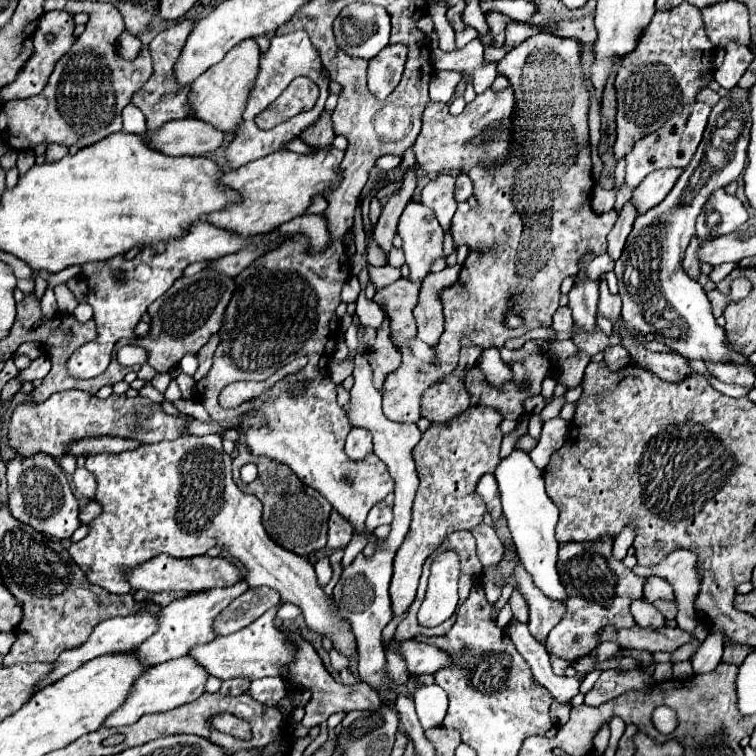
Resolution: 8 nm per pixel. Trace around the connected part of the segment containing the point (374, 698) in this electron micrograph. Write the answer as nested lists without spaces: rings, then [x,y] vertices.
[[[284,629],[284,633],[300,647],[300,649],[298,649],[298,655],[296,655],[296,661],[290,665],[290,667],[292,667],[292,669],[290,669],[292,679],[294,679],[298,685],[302,685],[302,687],[306,687],[306,689],[312,691],[312,699],[310,699],[310,703],[304,707],[304,709],[306,709],[306,715],[304,715],[304,719],[302,719],[302,725],[304,725],[306,729],[312,729],[314,725],[324,723],[332,713],[372,711],[372,709],[380,709],[380,707],[384,705],[382,699],[380,699],[380,695],[378,695],[378,691],[372,689],[372,687],[368,687],[366,683],[356,683],[356,685],[352,685],[352,687],[346,687],[346,685],[342,685],[342,683],[336,683],[336,681],[332,679],[332,675],[324,669],[324,665],[322,665],[320,657],[316,655],[314,647],[312,647],[302,635],[292,633],[292,631],[288,631],[288,629]]]

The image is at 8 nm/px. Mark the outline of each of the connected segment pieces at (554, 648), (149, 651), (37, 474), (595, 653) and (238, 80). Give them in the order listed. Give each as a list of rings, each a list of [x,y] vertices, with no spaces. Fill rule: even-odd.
[[[606,537],[594,543],[560,543],[558,573],[568,593],[568,611],[548,635],[546,647],[550,653],[568,661],[576,661],[588,655],[600,643],[596,635],[602,631],[602,627],[614,625],[622,629],[636,625],[634,617],[628,611],[628,605],[632,599],[642,597],[644,577],[638,579],[628,567],[622,565],[622,561],[616,561],[612,557],[612,539]]]
[[[242,581],[234,583],[232,587],[212,587],[212,589],[204,589],[204,591],[196,591],[192,595],[180,597],[176,601],[172,601],[168,607],[162,607],[162,621],[158,631],[146,639],[136,653],[140,655],[140,659],[146,665],[156,665],[168,659],[178,659],[184,657],[186,653],[190,653],[192,647],[196,645],[204,645],[212,639],[216,639],[216,631],[212,629],[212,621],[242,593],[246,591],[246,587],[242,587]]]
[[[36,453],[36,457],[16,457],[6,465],[6,481],[8,481],[8,507],[12,515],[36,531],[56,537],[70,539],[72,533],[80,527],[80,507],[74,497],[68,477],[58,465],[56,457],[48,457],[46,453]]]
[[[603,642],[596,647],[589,655],[597,663],[609,659],[619,651],[619,645],[616,642]]]
[[[244,39],[238,45],[234,45],[226,57],[206,69],[194,83],[192,83],[192,95],[190,103],[198,119],[212,123],[218,129],[224,129],[226,133],[232,133],[236,125],[240,125],[240,117],[244,113],[244,105],[248,101],[248,93],[252,91],[252,85],[256,83],[256,73],[260,65],[260,47],[256,39]]]

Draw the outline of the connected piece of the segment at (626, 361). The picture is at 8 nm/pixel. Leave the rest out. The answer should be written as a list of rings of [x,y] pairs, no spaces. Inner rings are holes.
[[[623,346],[607,347],[604,353],[604,361],[613,371],[630,364],[629,353]]]

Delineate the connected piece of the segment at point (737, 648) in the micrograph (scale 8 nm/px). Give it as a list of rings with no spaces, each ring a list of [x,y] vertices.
[[[726,643],[724,645],[724,657],[722,661],[724,663],[734,663],[734,665],[740,665],[742,659],[752,651],[752,647],[748,645],[738,645],[738,643]]]

